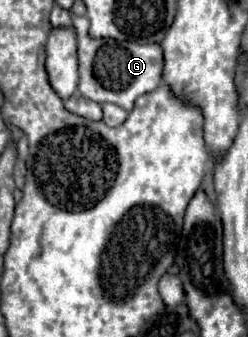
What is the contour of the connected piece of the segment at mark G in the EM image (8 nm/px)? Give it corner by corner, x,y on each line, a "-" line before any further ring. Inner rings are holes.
73,16
73,26
79,42
79,92
99,104
113,102
131,110
141,94
155,90
163,82
163,48
159,44
117,42
113,38
91,38
89,18

